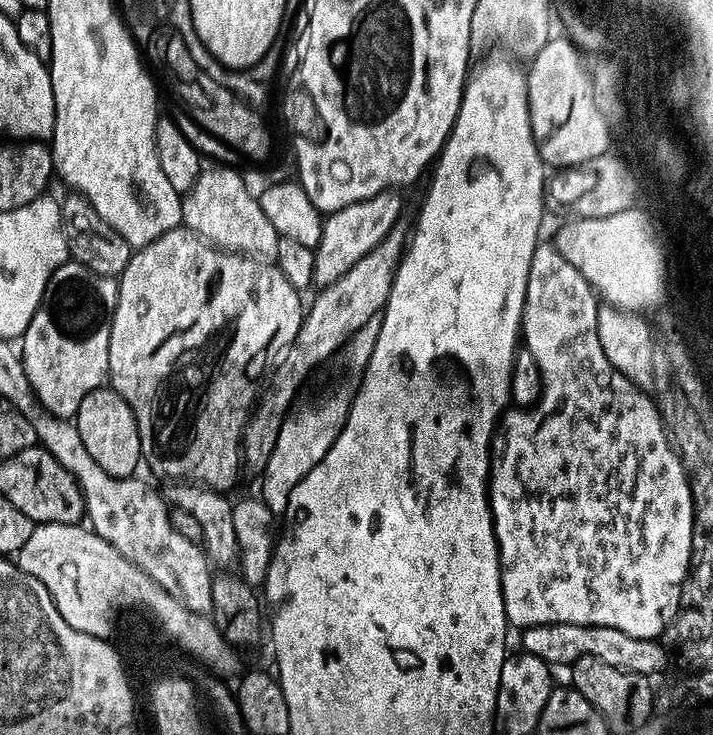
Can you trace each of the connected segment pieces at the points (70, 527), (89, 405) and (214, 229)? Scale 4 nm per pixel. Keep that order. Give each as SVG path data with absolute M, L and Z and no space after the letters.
M36 524L30 538L26 538L26 546L15 553L14 560L23 572L47 586L62 618L66 618L74 630L82 630L82 634L111 637L116 612L123 608L141 608L160 627L165 641L200 660L219 677L228 678L231 672L241 671L241 653L225 640L213 620L203 612L182 606L182 602L166 594L158 582L118 554L106 538L87 527L80 524Z
M105 386L86 394L82 398L82 406L78 406L74 423L82 438L82 446L86 446L86 454L106 470L111 476L137 475L136 467L142 464L140 439L138 438L138 422L130 410L130 406L111 387Z
M205 167L190 191L183 193L180 205L182 206L183 227L201 236L209 244L214 244L225 252L247 254L253 258L275 257L281 237L274 230L270 218L262 214L262 206L257 193L248 189L247 182L234 169Z

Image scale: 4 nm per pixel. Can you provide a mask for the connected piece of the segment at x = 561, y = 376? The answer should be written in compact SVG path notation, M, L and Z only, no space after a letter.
M541 242L536 245L534 258L530 262L530 278L526 282L526 302L524 303L524 322L522 325L522 340L526 345L526 351L534 354L534 362L538 362L540 381L542 382L542 394L540 400L533 407L517 408L505 411L502 417L502 436L504 432L504 445L499 445L498 455L493 459L490 479L488 481L488 501L492 507L492 521L496 531L496 541L500 547L500 577L502 578L502 602L506 606L506 618L513 629L523 630L542 626L543 624L577 624L578 626L610 626L614 630L622 630L622 634L630 634L633 638L646 638L655 640L665 635L665 629L673 623L678 612L682 608L680 603L680 587L684 579L690 576L690 565L692 564L692 523L694 522L694 502L692 501L692 481L687 472L684 471L684 464L680 461L680 453L676 451L668 429L665 427L664 419L661 416L655 399L647 391L641 390L632 384L622 375L619 370L602 354L602 342L598 342L598 293L590 281L582 278L582 274L557 250L555 243Z

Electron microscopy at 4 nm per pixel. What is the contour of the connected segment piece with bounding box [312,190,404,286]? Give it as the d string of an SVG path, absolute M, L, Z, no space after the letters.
M396 190L379 192L374 198L366 198L362 202L354 202L337 212L329 212L323 217L322 238L315 248L313 285L323 286L338 282L354 266L360 258L366 258L374 246L390 234L392 228L401 223L400 211L404 204L400 201L401 193Z

